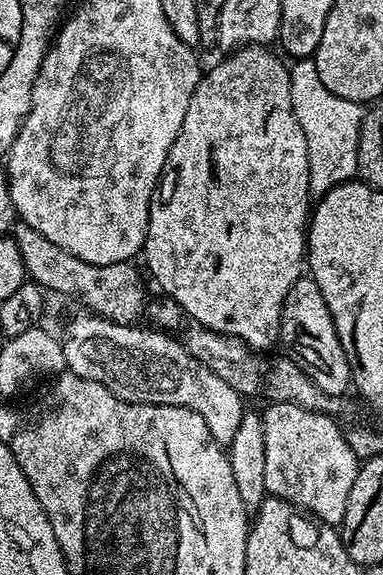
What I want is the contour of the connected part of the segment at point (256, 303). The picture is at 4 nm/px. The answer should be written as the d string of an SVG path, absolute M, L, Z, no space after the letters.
M264 45L238 47L225 54L221 63L205 70L194 89L194 97L190 97L190 105L186 109L186 121L182 121L182 129L178 129L178 137L168 154L164 171L160 175L160 184L152 194L150 201L150 217L148 218L148 236L144 238L142 248L143 266L148 266L147 274L156 278L156 283L163 294L174 297L178 305L182 305L185 316L193 324L209 327L223 335L238 337L247 347L257 353L265 353L272 346L277 346L280 338L280 318L286 301L286 293L290 293L290 285L302 278L306 267L306 236L310 222L310 161L306 149L306 137L302 133L302 125L294 117L294 109L290 101L290 67L279 54L278 56Z

